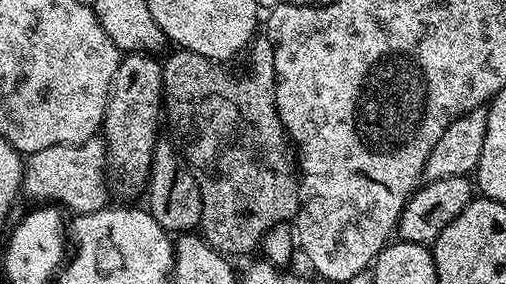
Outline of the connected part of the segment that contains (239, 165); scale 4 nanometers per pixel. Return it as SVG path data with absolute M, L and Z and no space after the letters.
M261 32L254 35L247 50L250 64L243 76L235 76L233 73L225 70L227 68L223 67L220 63L216 63L213 59L205 56L200 56L199 53L183 49L172 52L173 54L167 60L164 59L161 69L162 111L165 125L167 124L169 128L167 136L176 147L179 156L199 186L202 202L202 218L199 225L201 236L213 250L217 250L228 257L236 258L235 256L247 254L256 247L258 249L265 235L277 225L292 221L296 217L299 208L298 188L300 186L300 179L297 157L291 140L285 131L285 126L282 124L277 104L274 100L274 84L276 82L274 76L274 46L271 44L268 33Z

